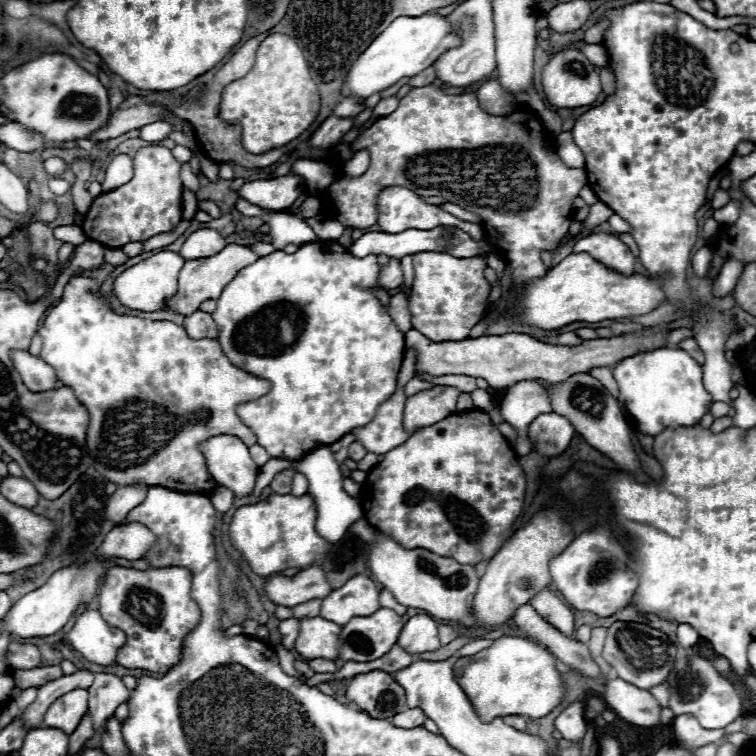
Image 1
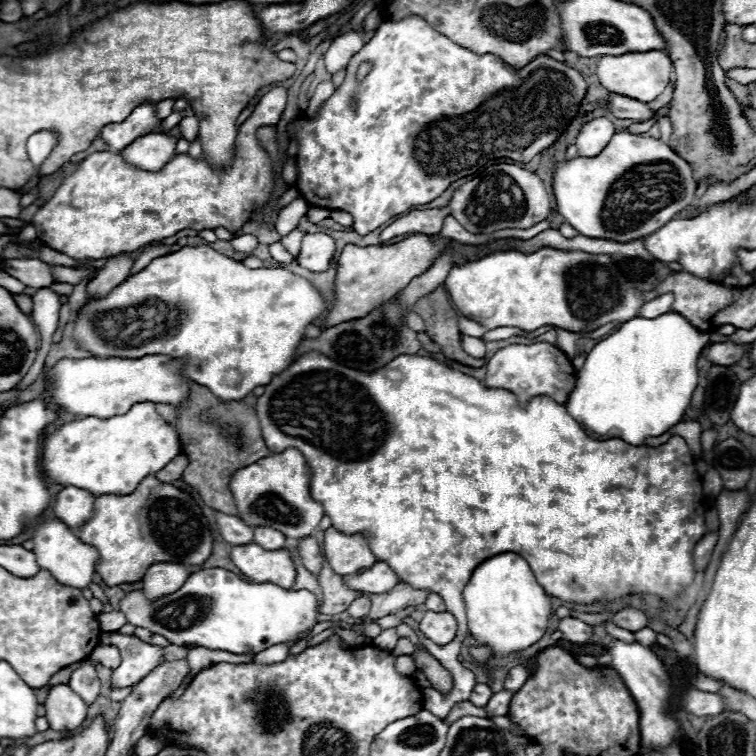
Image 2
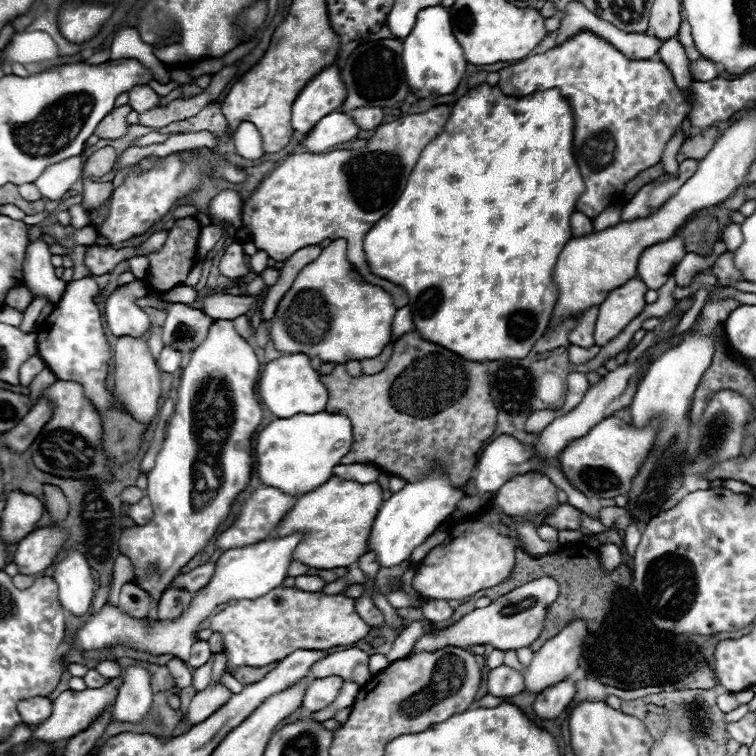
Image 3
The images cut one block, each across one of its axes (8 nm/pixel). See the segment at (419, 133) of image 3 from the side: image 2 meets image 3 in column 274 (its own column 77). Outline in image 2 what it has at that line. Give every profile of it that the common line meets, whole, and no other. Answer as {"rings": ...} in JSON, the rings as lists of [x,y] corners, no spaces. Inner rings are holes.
{"rings":[[[246,120],[236,138],[236,158],[234,164],[222,172],[208,166],[202,158],[192,160],[188,154],[174,156],[162,170],[144,172],[126,164],[114,152],[94,152],[80,162],[80,168],[62,180],[54,196],[38,208],[32,224],[38,230],[38,238],[50,248],[74,258],[74,260],[102,260],[122,252],[134,252],[150,242],[158,242],[178,234],[180,230],[206,230],[206,228],[226,228],[238,232],[258,210],[262,210],[274,188],[272,164],[268,154],[258,146],[256,132],[258,124]]]}

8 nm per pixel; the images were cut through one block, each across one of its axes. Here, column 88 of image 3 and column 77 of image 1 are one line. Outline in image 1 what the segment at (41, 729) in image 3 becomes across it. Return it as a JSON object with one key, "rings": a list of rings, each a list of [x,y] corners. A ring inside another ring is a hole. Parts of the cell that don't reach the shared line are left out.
{"rings":[[[76,688],[62,698],[58,698],[44,714],[46,728],[58,728],[66,734],[72,734],[88,710],[88,692]]]}

